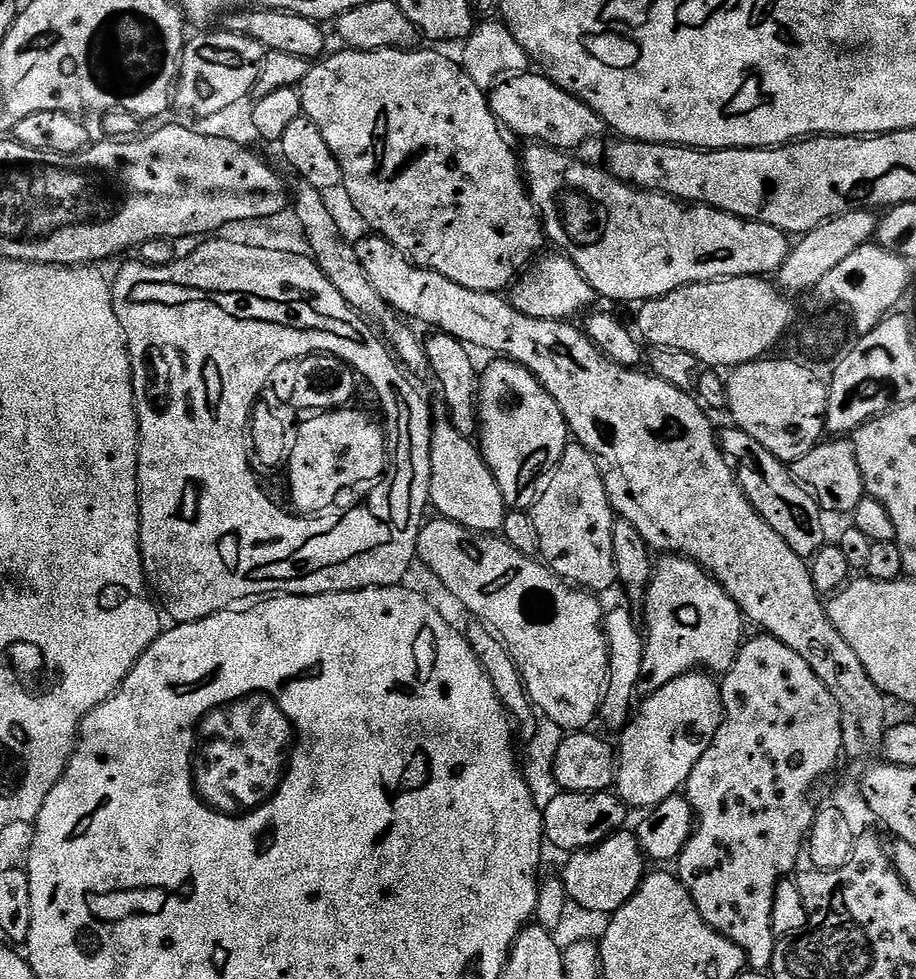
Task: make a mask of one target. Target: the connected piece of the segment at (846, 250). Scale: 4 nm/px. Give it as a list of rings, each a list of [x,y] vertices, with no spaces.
[[[853,210],[844,216],[836,216],[832,220],[827,220],[822,226],[818,226],[813,232],[803,233],[800,245],[793,247],[789,251],[786,262],[782,265],[778,273],[780,279],[779,287],[785,293],[808,292],[815,289],[842,262],[845,258],[850,258],[854,250],[858,250],[863,244],[869,243],[877,235],[878,216],[872,210]]]

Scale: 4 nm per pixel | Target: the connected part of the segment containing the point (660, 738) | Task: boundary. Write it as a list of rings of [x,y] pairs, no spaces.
[[[700,670],[674,678],[662,690],[643,697],[644,705],[639,705],[624,725],[619,733],[614,792],[629,809],[651,810],[687,785],[694,766],[698,766],[724,721],[720,684],[711,679],[715,680]]]

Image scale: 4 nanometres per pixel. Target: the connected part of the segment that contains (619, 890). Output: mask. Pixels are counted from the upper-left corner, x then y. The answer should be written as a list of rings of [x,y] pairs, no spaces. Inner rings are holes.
[[[630,830],[616,832],[595,848],[580,849],[569,855],[562,874],[562,882],[573,903],[586,910],[611,915],[625,905],[638,890],[645,874],[646,858],[635,833]]]

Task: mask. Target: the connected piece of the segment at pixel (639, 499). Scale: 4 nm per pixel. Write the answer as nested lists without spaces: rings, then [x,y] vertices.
[[[368,234],[361,244],[355,245],[355,250],[370,286],[382,294],[393,312],[412,322],[421,320],[432,330],[445,332],[473,349],[496,352],[492,354],[512,360],[534,373],[554,402],[558,402],[575,443],[590,450],[598,462],[613,513],[634,526],[653,553],[679,554],[699,564],[724,587],[730,598],[734,598],[749,625],[757,624],[761,633],[773,636],[806,658],[840,707],[845,757],[860,760],[863,756],[874,755],[879,748],[881,751],[886,740],[884,719],[888,716],[889,697],[866,674],[866,666],[862,666],[858,654],[850,650],[850,642],[846,642],[834,622],[830,622],[825,601],[816,591],[812,570],[805,557],[799,556],[784,541],[782,534],[752,508],[736,479],[731,459],[724,455],[712,416],[691,391],[662,382],[662,378],[647,371],[636,372],[640,370],[614,362],[589,338],[587,331],[580,329],[579,332],[575,323],[530,318],[514,310],[503,295],[466,290],[434,270],[420,268],[379,234]]]

